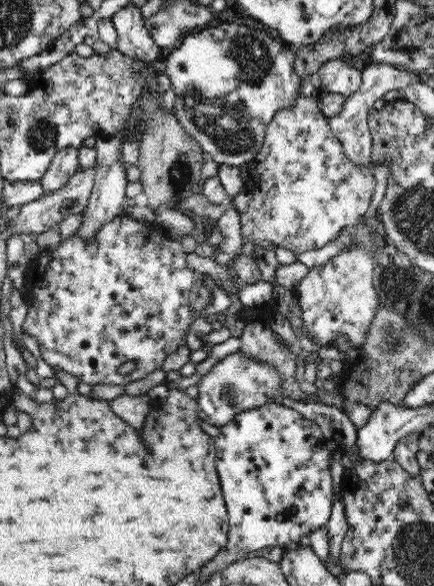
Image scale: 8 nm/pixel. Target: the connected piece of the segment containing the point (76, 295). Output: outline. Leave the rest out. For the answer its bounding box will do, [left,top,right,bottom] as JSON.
[21,213,213,386]

